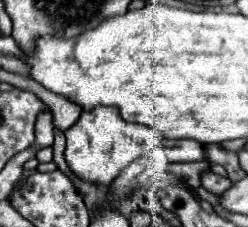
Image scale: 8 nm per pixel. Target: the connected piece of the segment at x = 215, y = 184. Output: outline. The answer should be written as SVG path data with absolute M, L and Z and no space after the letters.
M212 170L204 172L204 176L200 178L200 182L202 182L202 186L204 186L208 192L218 194L218 196L232 186L232 182L230 182L226 176L218 176L218 174L214 174Z

